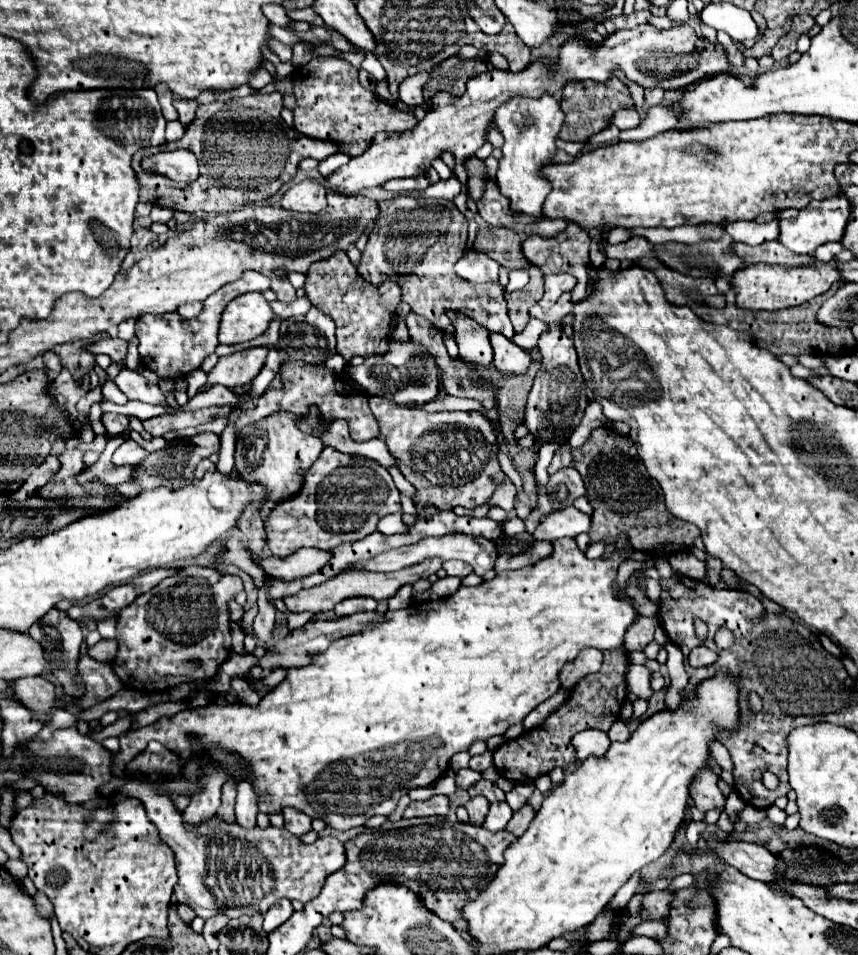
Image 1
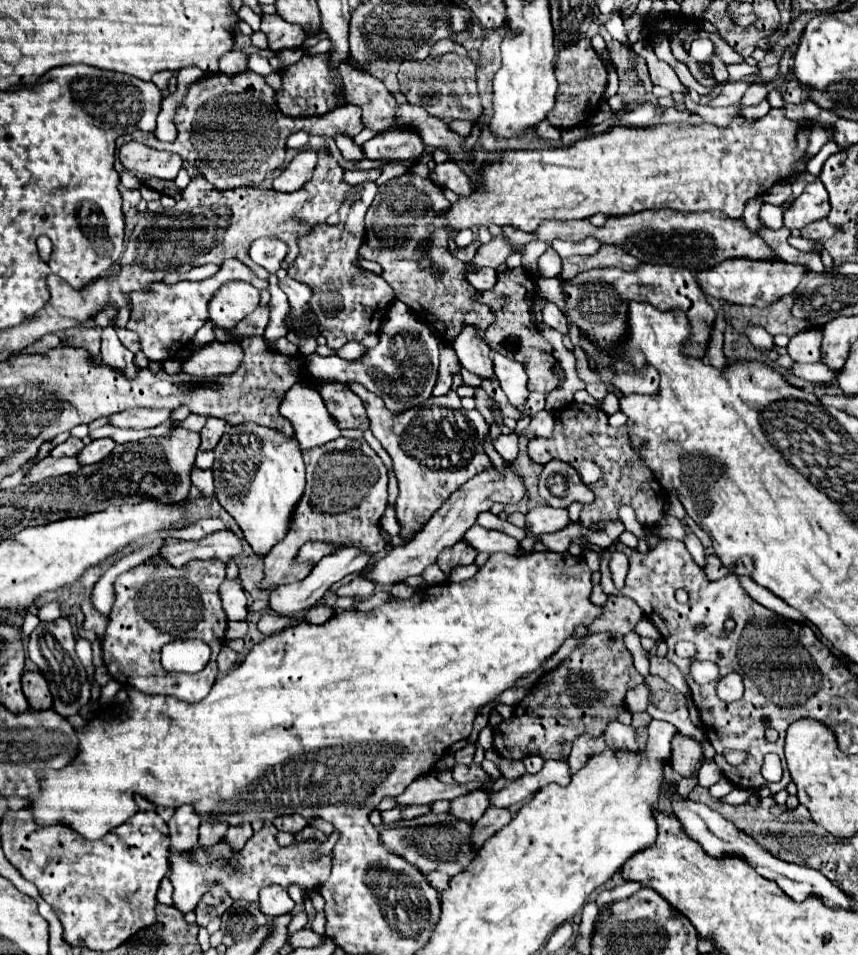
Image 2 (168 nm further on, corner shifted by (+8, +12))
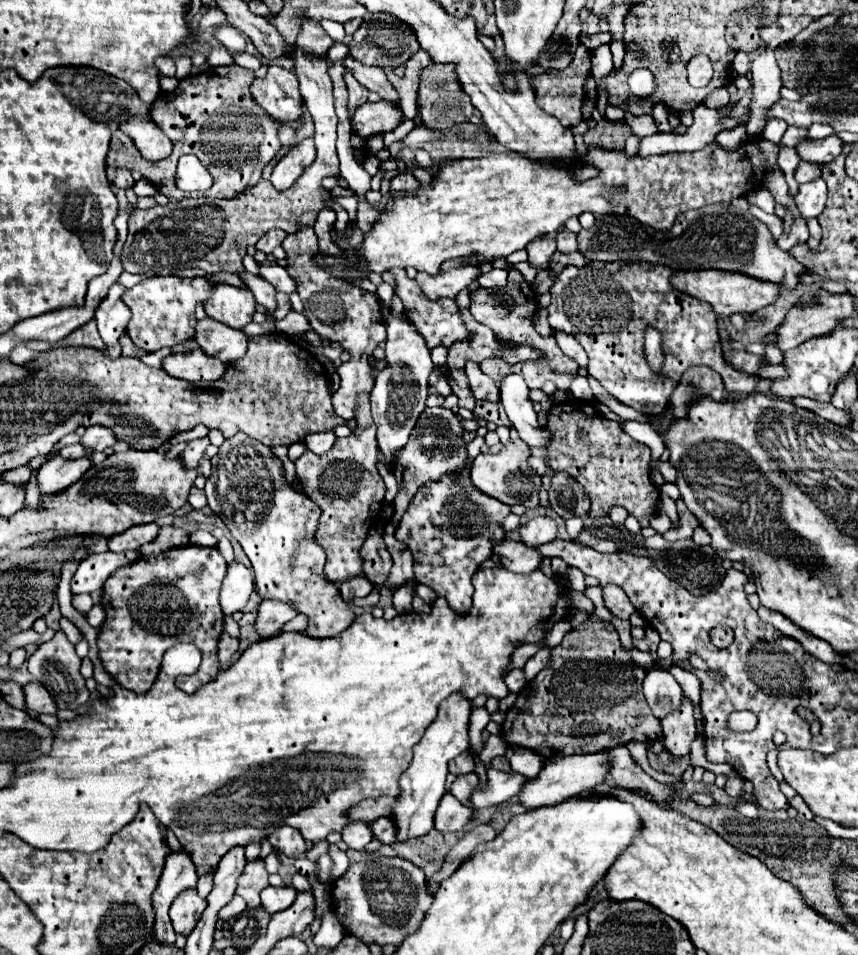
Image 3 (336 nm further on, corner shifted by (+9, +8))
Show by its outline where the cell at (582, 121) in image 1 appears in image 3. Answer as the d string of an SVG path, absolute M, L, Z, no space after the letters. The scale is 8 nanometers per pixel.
M580 44L568 68L556 70L556 72L548 70L548 72L536 74L532 78L532 86L534 86L534 92L536 92L536 104L540 104L540 108L546 114L554 116L564 128L572 128L572 126L576 126L582 120L582 106L586 102L584 84L586 84L586 78L590 76L590 68L592 68L590 52L588 52L586 46Z

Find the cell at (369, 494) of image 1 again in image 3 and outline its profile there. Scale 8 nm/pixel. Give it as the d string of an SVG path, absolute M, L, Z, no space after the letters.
M368 394L358 400L358 428L348 438L338 438L330 452L318 456L304 452L296 464L296 476L306 496L322 508L318 528L314 532L316 544L320 544L328 556L324 576L328 582L344 582L352 576L364 576L362 546L368 530L380 520L384 506L384 480L376 468L376 424L370 414Z

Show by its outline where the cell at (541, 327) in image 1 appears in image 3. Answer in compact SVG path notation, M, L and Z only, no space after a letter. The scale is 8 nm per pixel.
M468 362L464 366L464 372L470 380L470 388L472 388L472 394L480 400L490 400L490 402L498 402L500 398L500 390L496 384L492 384L492 378L486 376L480 366L476 362Z

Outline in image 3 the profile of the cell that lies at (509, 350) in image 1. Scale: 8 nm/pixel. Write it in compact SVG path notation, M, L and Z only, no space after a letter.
M504 376L500 386L500 402L506 408L510 422L518 430L518 436L530 446L544 448L550 436L544 428L538 426L536 412L528 392L530 390L520 376Z

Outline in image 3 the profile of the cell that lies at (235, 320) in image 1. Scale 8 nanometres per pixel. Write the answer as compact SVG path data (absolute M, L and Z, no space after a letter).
M218 284L214 288L214 294L206 300L204 310L210 318L228 324L230 328L244 328L248 322L252 322L256 300L246 288Z

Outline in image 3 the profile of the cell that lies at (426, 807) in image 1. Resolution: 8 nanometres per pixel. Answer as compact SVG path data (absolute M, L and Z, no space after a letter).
M378 818L370 824L374 838L382 840L384 844L392 844L396 840L396 824L392 824L390 818Z

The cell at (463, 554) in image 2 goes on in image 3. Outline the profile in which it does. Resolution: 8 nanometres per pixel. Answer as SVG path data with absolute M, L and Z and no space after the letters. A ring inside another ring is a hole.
M462 472L458 476L444 476L440 482L428 482L420 488L400 520L396 538L406 542L412 550L416 582L426 584L438 596L444 596L456 612L468 612L474 592L470 578L478 566L490 558L492 542L504 538L500 524L508 514L510 508L506 504L476 490L468 472ZM478 518L482 518L482 522ZM452 540L468 540L468 544L454 544Z

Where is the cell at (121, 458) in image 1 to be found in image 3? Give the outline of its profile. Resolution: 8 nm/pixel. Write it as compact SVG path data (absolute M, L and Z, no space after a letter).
M56 456L54 460L46 462L38 470L38 486L42 494L54 494L64 488L68 488L72 482L76 482L88 468L90 458L76 458L76 460L64 460L62 456Z

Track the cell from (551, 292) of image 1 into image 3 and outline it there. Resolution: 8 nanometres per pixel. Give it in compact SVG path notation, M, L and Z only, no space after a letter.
M552 236L548 238L538 238L538 240L532 240L528 246L528 262L534 266L534 268L544 268L550 264L550 258L552 254L556 252L556 240Z

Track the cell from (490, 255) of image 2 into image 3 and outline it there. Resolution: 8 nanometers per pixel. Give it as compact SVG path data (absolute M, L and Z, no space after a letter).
M448 260L440 276L428 276L426 272L418 272L416 282L420 284L420 288L430 300L436 300L442 296L454 298L460 290L468 288L482 274L480 266L482 264L468 264L468 268L460 268L456 260Z

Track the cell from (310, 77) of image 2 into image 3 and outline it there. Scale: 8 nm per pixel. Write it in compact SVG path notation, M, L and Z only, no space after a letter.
M270 66L266 78L252 82L254 100L276 120L290 122L300 120L304 112L304 100L298 90L298 80L292 70Z

